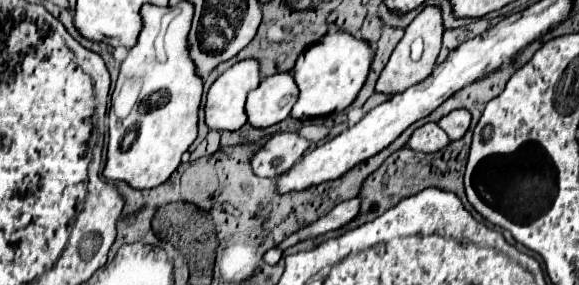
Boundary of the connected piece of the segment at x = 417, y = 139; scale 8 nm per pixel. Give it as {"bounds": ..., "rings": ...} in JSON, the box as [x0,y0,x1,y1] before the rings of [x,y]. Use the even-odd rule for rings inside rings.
{"bounds":[407,124,449,154],"rings":[[[425,124],[425,126],[421,126],[421,128],[417,128],[415,132],[413,132],[413,136],[409,138],[409,142],[407,142],[407,146],[411,148],[411,150],[417,150],[417,152],[425,152],[425,154],[429,154],[429,152],[435,152],[435,150],[443,150],[443,148],[447,148],[449,146],[449,138],[447,138],[447,134],[437,126],[437,124]]]}

